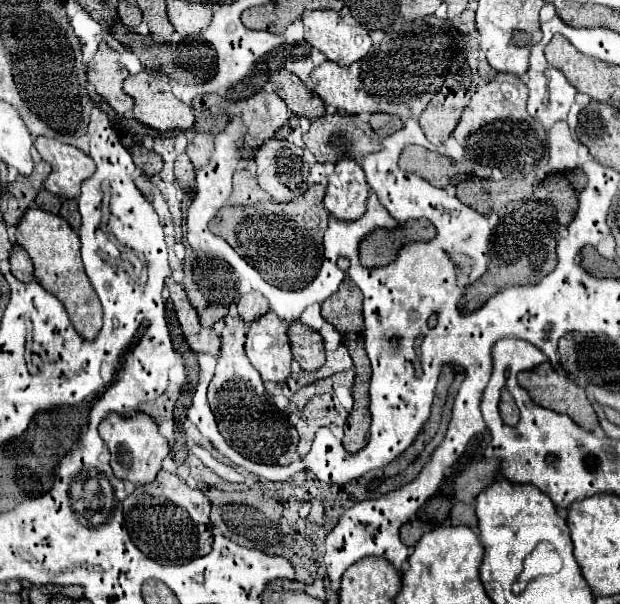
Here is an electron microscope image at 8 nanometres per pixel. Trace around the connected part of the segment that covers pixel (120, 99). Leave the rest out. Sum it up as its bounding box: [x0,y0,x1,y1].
[87,42,133,116]

